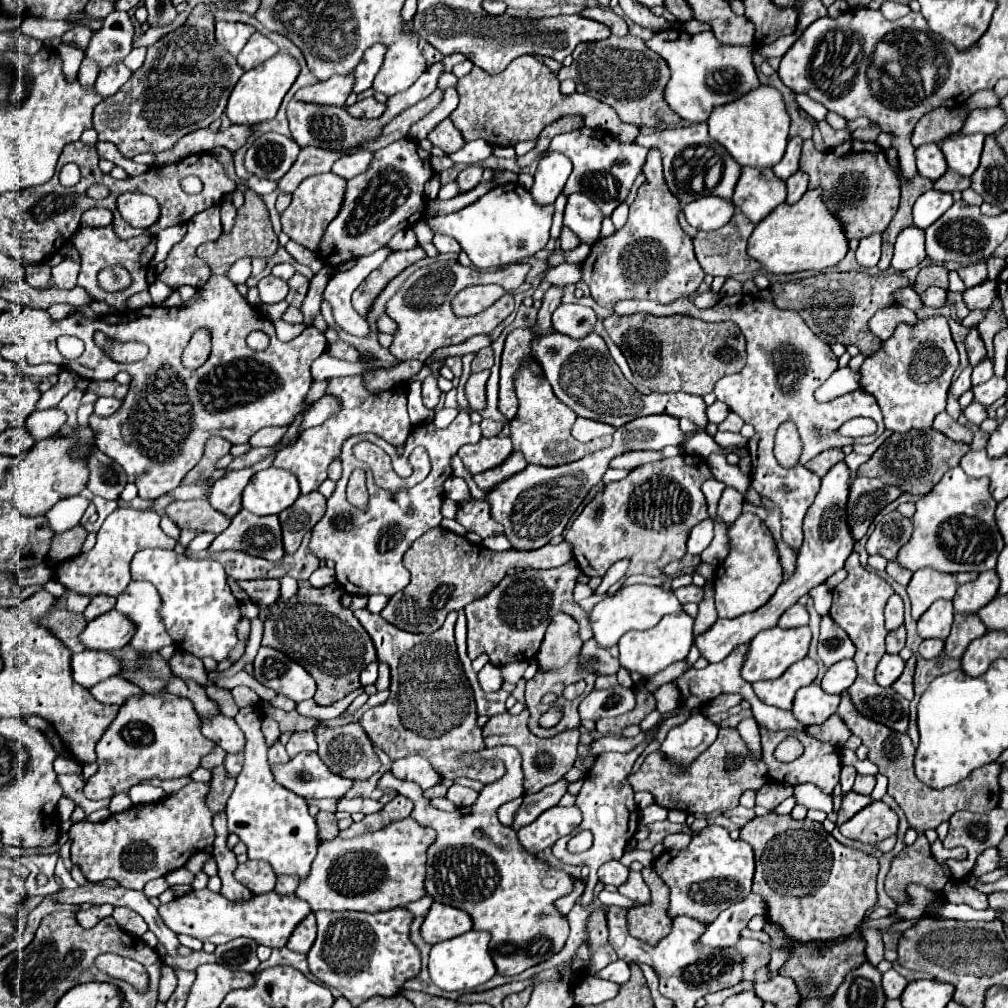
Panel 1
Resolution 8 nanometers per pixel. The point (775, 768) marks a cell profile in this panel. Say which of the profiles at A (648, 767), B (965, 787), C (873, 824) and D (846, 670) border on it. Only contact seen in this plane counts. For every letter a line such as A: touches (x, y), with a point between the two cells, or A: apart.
A: touches (766, 766)
B: touches (820, 739)
C: apart
D: apart

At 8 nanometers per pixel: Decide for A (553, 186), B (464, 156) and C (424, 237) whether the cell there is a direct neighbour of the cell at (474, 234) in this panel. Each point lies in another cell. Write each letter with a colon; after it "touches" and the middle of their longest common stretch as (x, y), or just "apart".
A: touches (538, 202)
B: apart
C: touches (429, 226)

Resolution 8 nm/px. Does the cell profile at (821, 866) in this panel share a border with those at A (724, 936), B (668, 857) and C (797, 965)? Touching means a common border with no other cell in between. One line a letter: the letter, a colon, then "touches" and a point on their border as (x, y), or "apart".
A: touches (763, 899)
B: touches (753, 860)
C: touches (786, 932)

